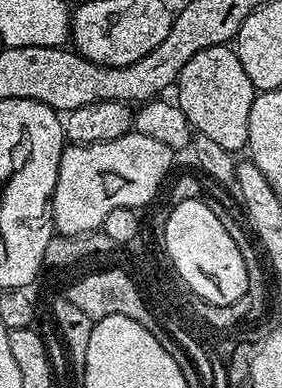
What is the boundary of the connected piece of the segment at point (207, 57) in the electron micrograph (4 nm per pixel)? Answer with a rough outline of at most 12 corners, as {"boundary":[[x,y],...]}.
{"boundary":[[230,45],[181,68],[192,131],[242,151],[257,93]]}

